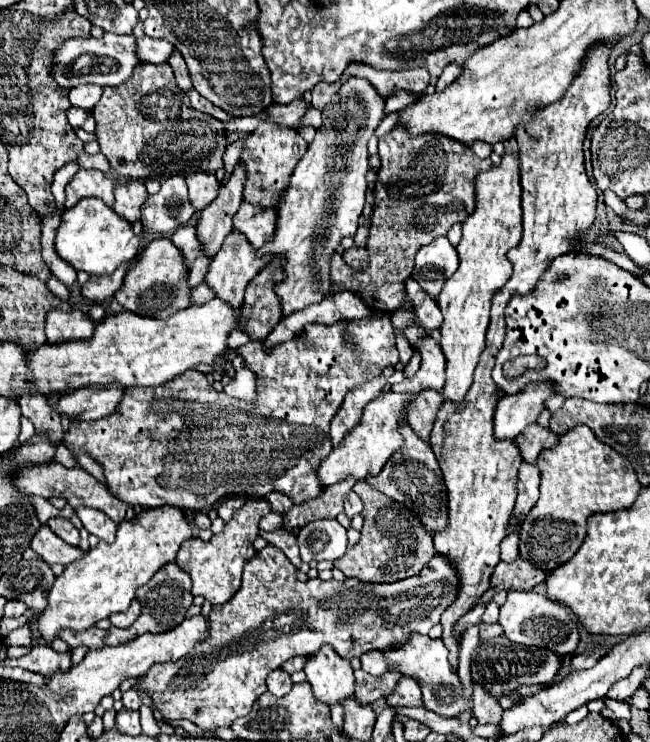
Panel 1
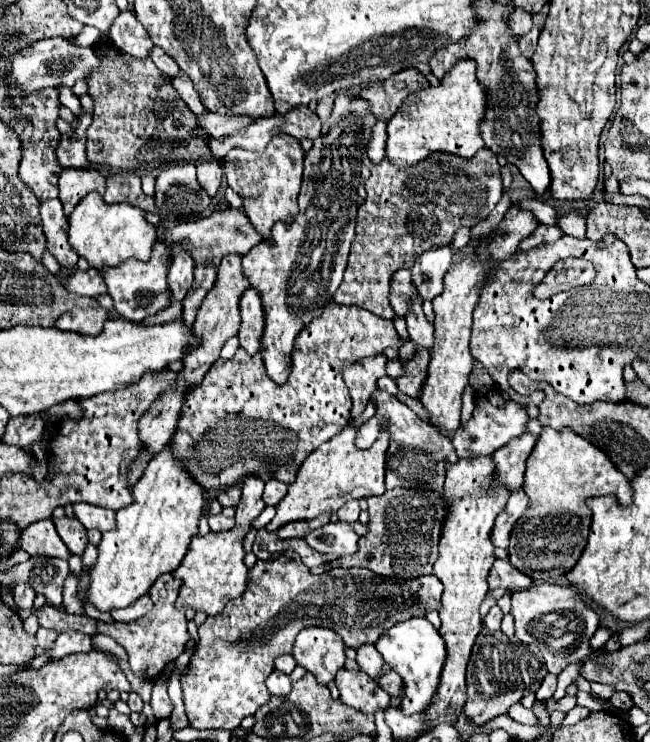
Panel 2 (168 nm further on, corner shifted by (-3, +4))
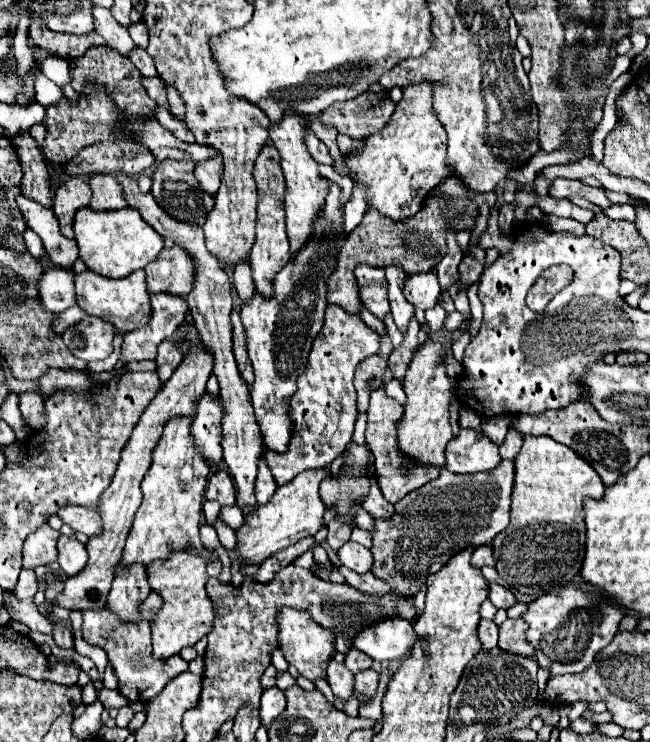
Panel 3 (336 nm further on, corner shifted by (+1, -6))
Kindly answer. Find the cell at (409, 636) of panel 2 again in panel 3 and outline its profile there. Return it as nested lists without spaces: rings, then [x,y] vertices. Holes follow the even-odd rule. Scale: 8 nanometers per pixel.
[[[393,616],[393,620],[377,620],[377,624],[371,624],[365,628],[365,632],[357,632],[351,642],[357,650],[369,654],[373,660],[383,662],[403,660],[417,640],[419,638],[413,630],[413,624]]]

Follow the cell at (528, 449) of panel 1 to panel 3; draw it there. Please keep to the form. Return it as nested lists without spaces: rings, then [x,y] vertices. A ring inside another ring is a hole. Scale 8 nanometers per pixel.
[[[503,460],[495,470],[479,472],[479,474],[453,474],[449,470],[441,472],[437,480],[427,482],[415,492],[407,494],[403,500],[395,504],[397,514],[389,520],[375,520],[373,534],[373,574],[385,580],[391,588],[407,594],[415,594],[425,578],[433,572],[439,572],[449,556],[461,552],[465,548],[479,548],[491,544],[491,540],[507,528],[509,524],[509,508],[511,508],[511,490],[513,490],[513,460]]]

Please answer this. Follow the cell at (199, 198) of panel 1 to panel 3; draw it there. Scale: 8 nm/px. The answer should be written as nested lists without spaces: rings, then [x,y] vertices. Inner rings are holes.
[[[213,156],[209,160],[201,160],[201,164],[197,164],[195,168],[195,176],[201,182],[203,190],[207,190],[209,194],[215,194],[219,184],[221,184],[221,156]]]

